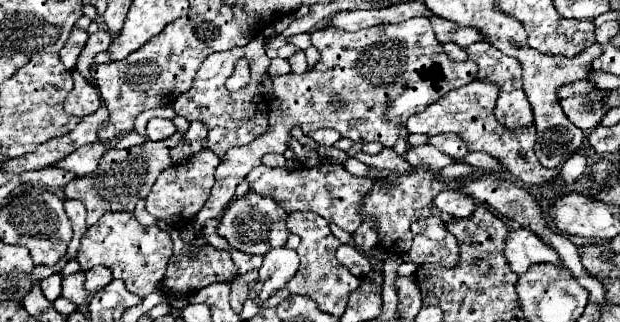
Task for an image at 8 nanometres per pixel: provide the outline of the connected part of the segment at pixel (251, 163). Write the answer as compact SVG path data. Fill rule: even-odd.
M425 16L357 32L329 26L311 32L311 44L321 52L319 64L305 74L285 74L273 80L273 96L279 100L279 108L269 110L267 132L249 144L227 150L215 172L213 194L209 194L203 210L193 220L195 230L201 228L205 220L219 218L221 212L225 212L227 204L233 200L237 184L261 164L265 154L283 154L287 150L293 126L301 126L305 134L319 128L333 128L353 142L377 140L391 148L397 138L409 136L407 128L399 128L399 124L405 124L409 116L423 112L447 92L473 82L477 76L477 64L471 60L453 62L447 58ZM335 96L339 96L343 106L335 108Z

